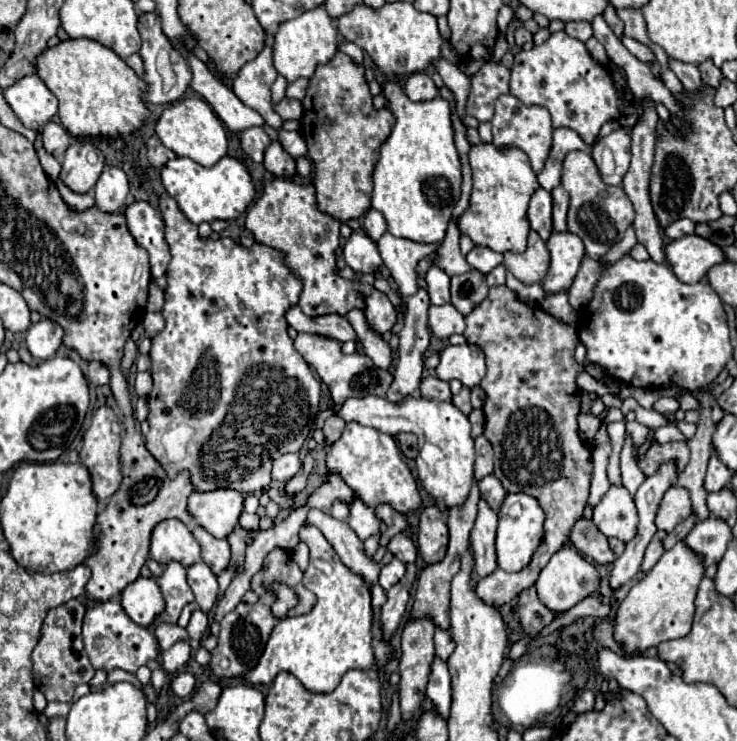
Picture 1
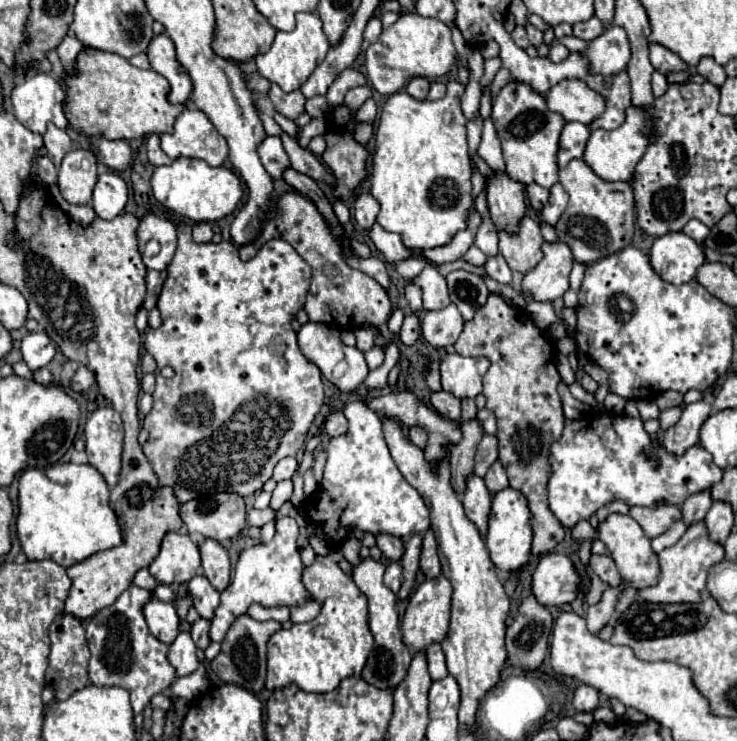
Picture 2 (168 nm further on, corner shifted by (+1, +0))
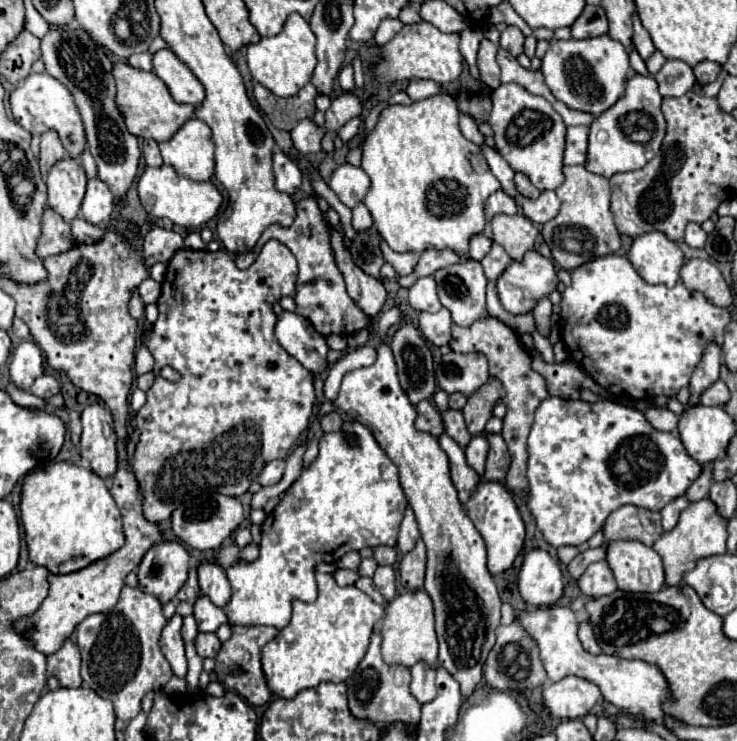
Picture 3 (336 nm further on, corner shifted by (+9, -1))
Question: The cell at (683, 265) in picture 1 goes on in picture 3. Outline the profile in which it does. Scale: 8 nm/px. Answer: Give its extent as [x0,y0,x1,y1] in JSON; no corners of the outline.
[628,232,686,286]

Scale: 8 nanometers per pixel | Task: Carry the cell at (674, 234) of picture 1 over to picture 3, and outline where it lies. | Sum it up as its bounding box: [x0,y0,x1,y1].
[684,222,706,248]

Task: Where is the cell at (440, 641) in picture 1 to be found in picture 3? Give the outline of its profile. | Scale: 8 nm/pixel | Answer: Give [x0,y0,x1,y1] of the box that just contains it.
[410,662,436,704]

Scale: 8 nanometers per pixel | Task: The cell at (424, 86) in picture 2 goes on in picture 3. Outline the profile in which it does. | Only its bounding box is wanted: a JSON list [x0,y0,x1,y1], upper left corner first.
[406,80,440,100]

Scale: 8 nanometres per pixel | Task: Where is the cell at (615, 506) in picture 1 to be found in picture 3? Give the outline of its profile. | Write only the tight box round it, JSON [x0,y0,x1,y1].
[604,540,664,592]

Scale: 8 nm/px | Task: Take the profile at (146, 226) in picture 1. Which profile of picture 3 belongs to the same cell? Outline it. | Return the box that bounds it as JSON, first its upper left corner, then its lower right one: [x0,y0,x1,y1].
[142,228,184,268]

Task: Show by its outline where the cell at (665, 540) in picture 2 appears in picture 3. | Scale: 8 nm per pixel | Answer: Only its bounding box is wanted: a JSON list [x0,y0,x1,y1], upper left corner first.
[660,496,688,532]

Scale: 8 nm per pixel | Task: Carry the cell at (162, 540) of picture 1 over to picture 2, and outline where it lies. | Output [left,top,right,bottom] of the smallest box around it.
[150,533,200,585]

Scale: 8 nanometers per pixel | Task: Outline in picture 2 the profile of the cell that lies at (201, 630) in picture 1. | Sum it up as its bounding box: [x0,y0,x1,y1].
[190,619,212,651]

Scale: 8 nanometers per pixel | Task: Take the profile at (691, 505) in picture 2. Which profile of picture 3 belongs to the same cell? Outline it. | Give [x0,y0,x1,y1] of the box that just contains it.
[686,468,712,502]

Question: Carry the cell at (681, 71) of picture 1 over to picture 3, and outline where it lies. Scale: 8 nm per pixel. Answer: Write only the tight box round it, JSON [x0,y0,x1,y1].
[634,16,656,60]

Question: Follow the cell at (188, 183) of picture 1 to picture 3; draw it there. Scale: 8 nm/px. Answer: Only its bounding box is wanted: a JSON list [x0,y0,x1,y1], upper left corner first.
[138,164,222,228]

